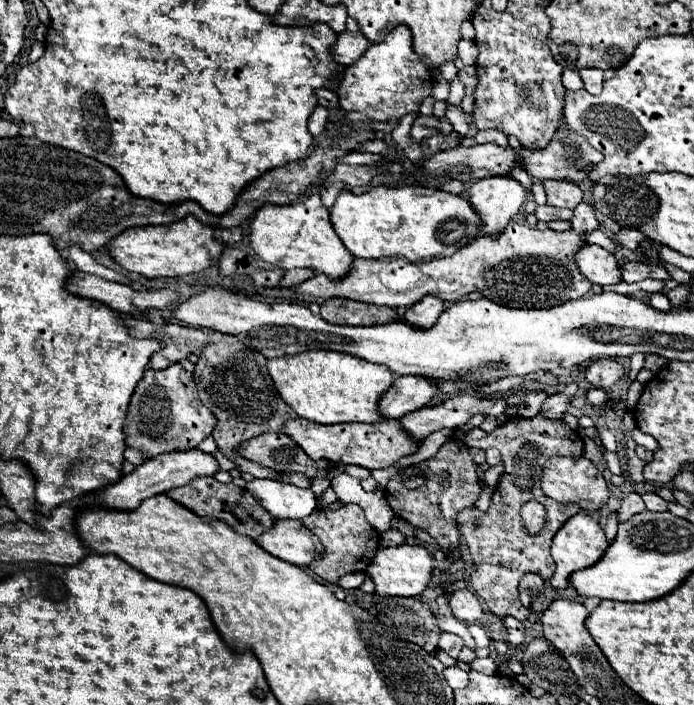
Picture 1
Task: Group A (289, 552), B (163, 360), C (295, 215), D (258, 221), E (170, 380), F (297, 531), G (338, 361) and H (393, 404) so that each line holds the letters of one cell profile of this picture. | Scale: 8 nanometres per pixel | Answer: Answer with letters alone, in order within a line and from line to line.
A F
B
C D
E
G
H

